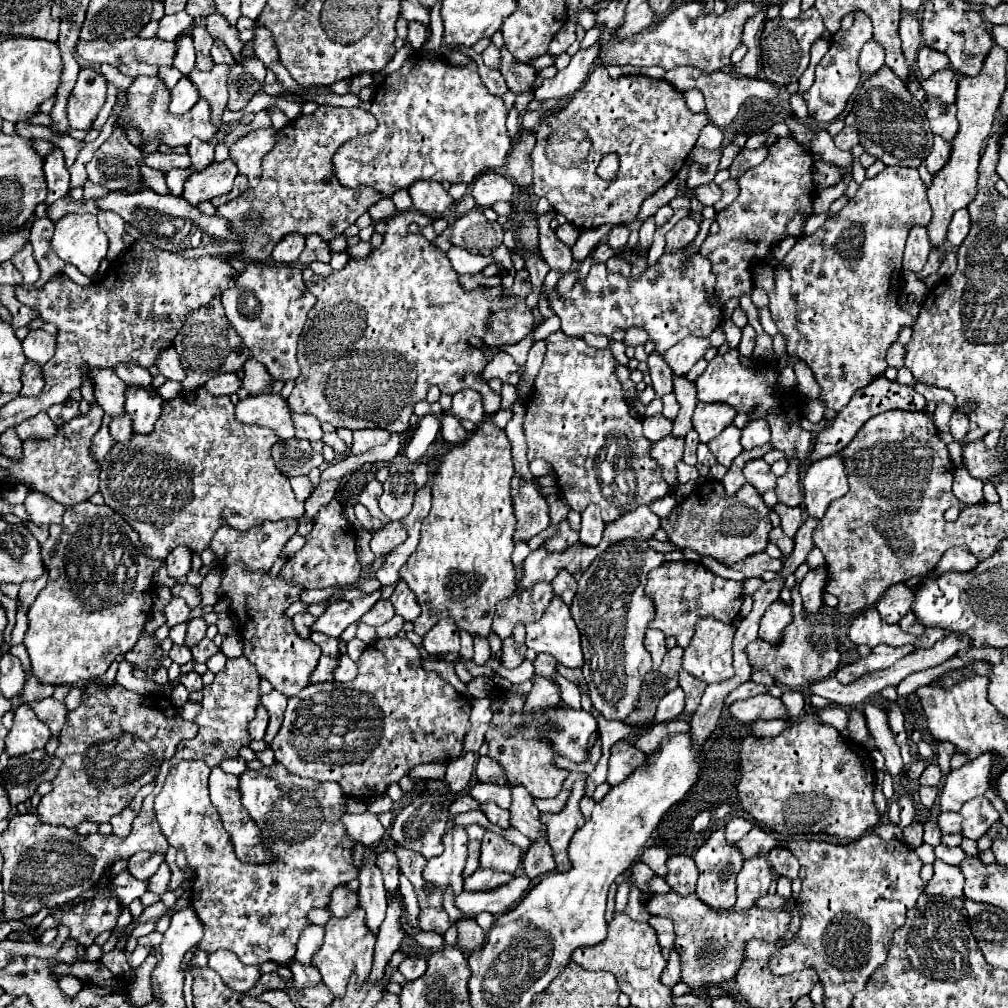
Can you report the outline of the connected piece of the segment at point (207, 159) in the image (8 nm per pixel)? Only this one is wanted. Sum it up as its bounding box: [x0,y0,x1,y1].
[189,140,215,172]

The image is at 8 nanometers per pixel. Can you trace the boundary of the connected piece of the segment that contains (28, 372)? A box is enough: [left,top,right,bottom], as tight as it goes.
[21,360,43,396]

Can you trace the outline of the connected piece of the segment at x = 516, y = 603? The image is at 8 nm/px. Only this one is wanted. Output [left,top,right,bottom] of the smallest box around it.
[493,582,553,638]

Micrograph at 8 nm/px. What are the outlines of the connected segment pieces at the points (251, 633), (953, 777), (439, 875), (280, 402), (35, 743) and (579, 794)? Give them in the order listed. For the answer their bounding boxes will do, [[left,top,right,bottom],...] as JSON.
[[217,562,321,694],[941,754,999,812],[423,826,467,894],[235,392,295,440],[5,704,51,758],[541,780,585,872]]

